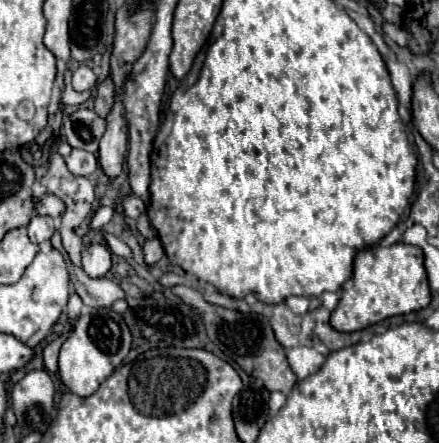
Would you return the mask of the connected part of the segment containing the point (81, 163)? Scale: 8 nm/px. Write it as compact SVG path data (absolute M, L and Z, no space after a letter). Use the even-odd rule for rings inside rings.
M74 148L70 152L70 156L66 158L66 166L76 176L90 176L92 172L96 172L98 162L96 162L94 154L90 154L86 150L80 150L80 148Z

